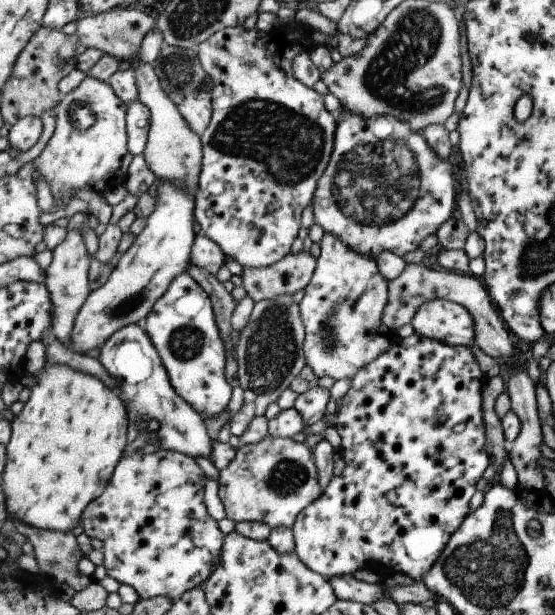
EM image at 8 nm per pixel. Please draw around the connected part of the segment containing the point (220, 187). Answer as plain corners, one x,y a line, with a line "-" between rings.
244,25
223,29
215,33
208,41
197,46
196,51
203,68
213,79
212,91
215,106
211,124
201,137
203,141
203,168
199,177
199,190
196,197
196,221
201,227
201,233
216,241
227,257
235,260
242,268
274,265
292,251
292,245
298,237
298,231
303,226
304,210
315,199
320,178
331,163
332,154
335,152
336,132
339,127
338,117
327,108
323,95
295,77
292,61
284,53
270,49
270,45
266,41
266,32
262,32
260,29
254,27
248,30

